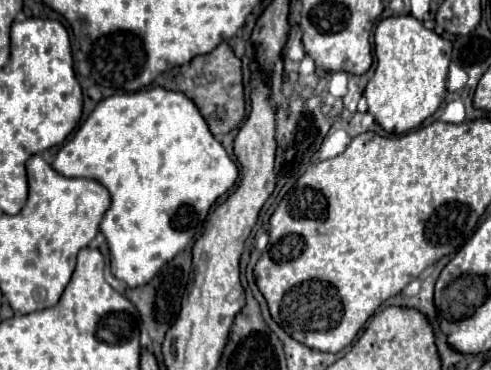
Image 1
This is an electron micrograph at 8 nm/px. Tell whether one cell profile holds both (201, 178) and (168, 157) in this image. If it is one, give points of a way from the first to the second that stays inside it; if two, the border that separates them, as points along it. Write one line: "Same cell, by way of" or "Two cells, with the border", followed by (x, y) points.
Same cell, by way of (203, 174), (189, 171)

